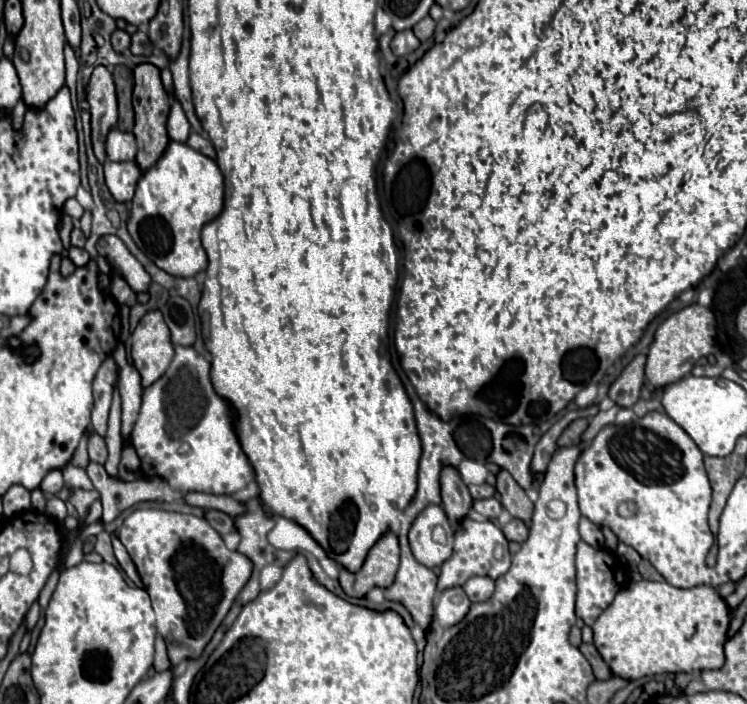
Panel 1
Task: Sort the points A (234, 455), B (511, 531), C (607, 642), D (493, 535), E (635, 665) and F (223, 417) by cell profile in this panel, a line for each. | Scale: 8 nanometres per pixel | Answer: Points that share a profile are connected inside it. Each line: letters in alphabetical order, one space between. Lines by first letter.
A F
B
C E
D

